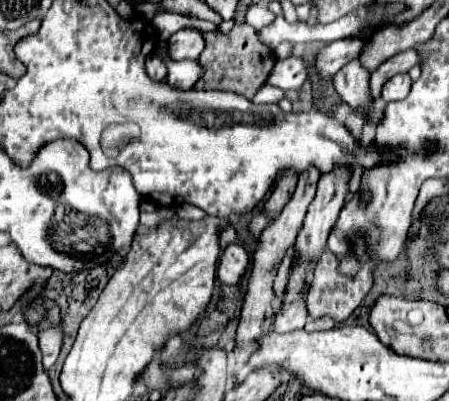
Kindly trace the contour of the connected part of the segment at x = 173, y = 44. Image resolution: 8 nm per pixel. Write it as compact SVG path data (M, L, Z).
M184 28L170 36L168 52L172 60L186 60L186 58L196 60L202 54L202 50L204 50L204 38L198 30Z

